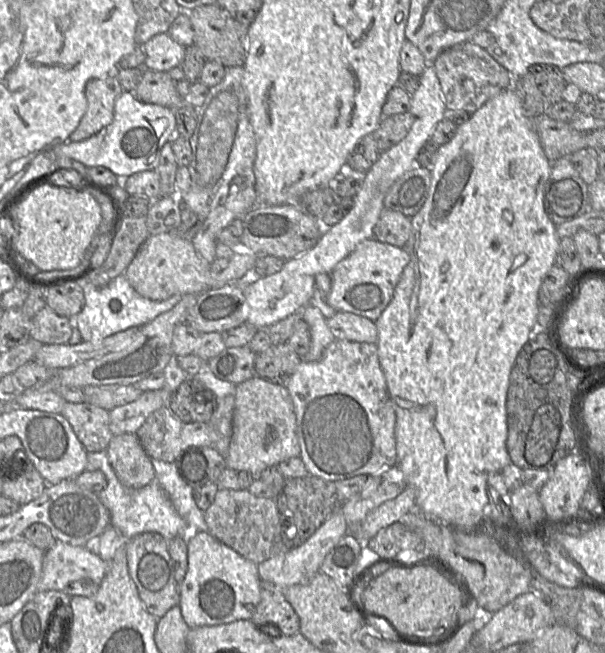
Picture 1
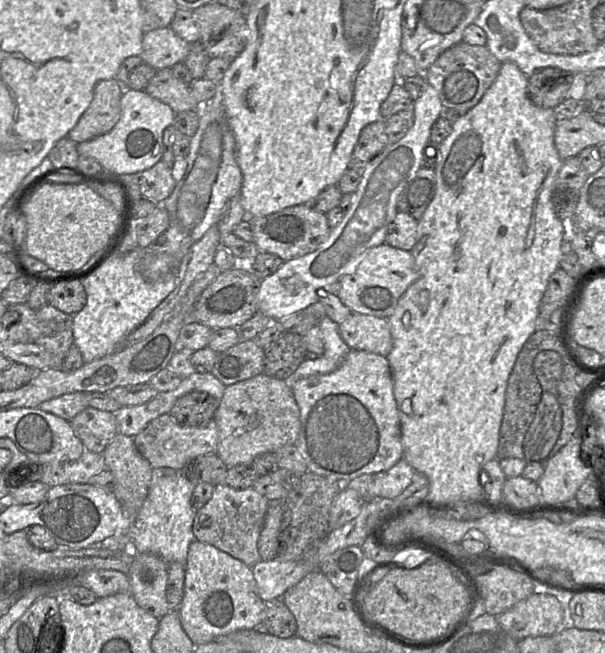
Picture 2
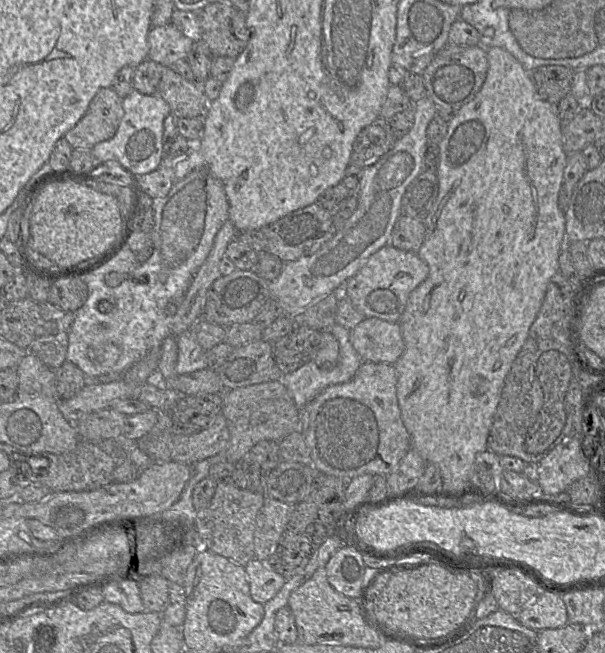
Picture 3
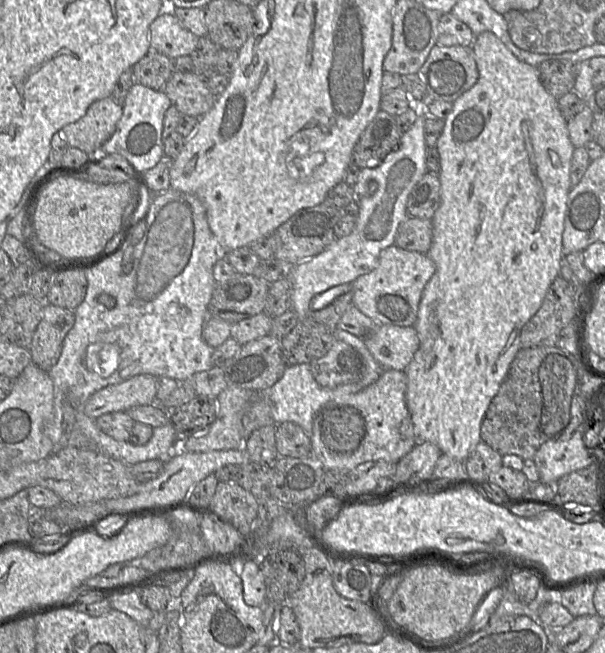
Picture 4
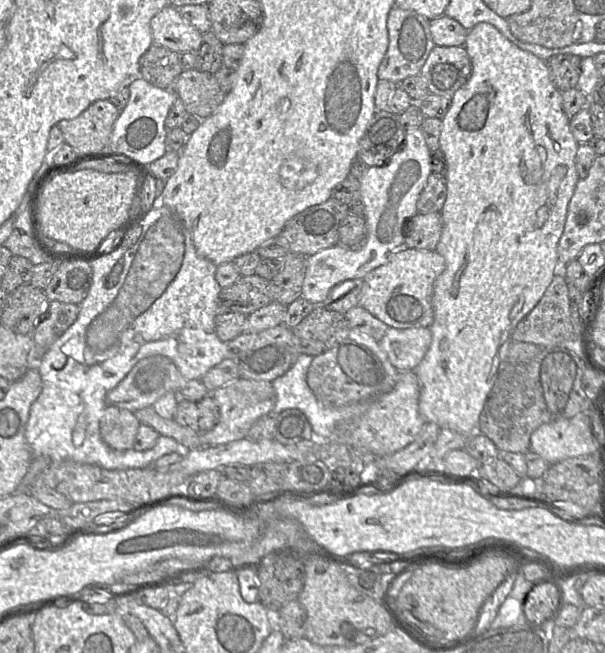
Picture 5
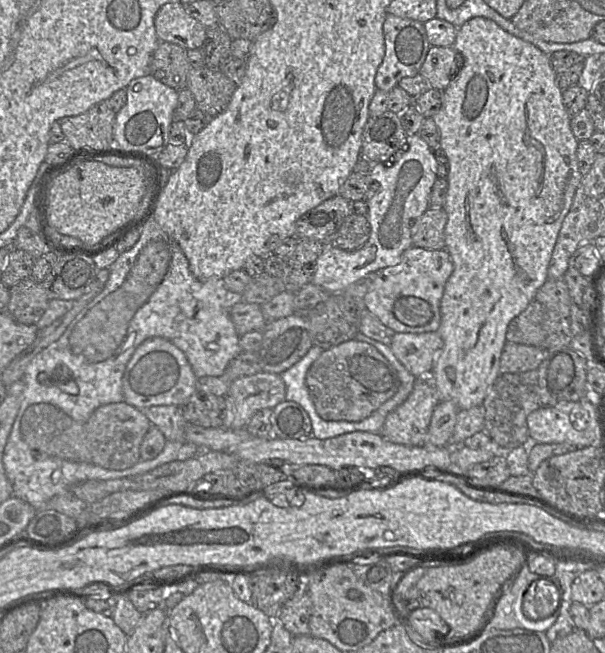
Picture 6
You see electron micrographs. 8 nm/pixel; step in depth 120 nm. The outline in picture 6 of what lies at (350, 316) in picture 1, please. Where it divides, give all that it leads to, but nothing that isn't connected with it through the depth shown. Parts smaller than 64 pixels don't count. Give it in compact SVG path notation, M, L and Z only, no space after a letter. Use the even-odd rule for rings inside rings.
M437 331L424 333L395 333L391 350L415 377L429 377L434 360L444 341Z

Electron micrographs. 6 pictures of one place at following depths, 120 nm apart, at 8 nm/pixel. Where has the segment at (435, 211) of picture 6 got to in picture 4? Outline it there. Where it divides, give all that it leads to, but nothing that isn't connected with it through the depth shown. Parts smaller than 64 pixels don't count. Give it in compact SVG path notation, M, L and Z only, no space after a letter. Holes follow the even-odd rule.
M408 216L398 226L395 245L408 250L426 254L432 243L433 225L431 219Z

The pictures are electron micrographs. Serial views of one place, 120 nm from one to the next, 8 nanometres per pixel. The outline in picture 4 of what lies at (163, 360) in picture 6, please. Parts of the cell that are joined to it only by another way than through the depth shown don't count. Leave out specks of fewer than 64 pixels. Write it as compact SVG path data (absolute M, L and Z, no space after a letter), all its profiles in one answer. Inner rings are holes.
M138 374L94 392L85 402L83 411L87 416L96 419L109 412L128 411L134 406L154 404L157 388L157 377Z

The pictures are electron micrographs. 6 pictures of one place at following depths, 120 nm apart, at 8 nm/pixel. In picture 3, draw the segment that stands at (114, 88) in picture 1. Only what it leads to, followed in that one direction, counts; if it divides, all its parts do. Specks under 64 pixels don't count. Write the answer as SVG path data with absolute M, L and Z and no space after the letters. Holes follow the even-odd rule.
M111 87L100 88L85 114L64 137L72 148L91 149L115 135L123 115L122 98Z

